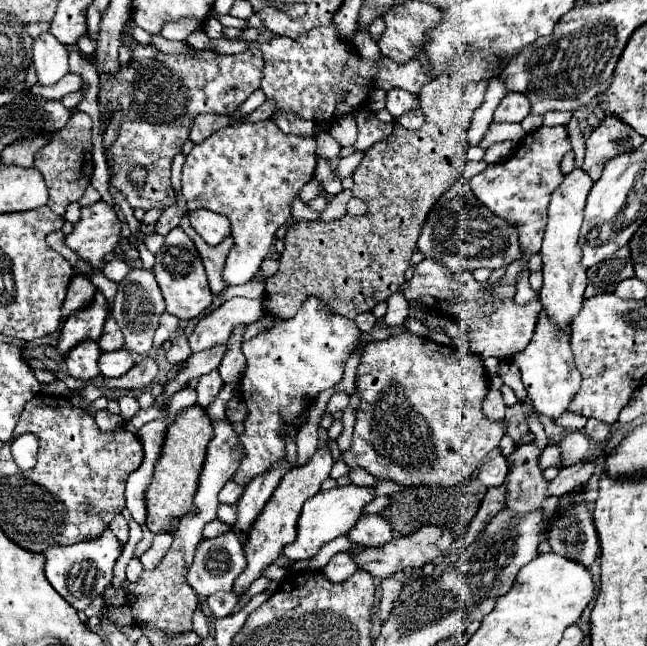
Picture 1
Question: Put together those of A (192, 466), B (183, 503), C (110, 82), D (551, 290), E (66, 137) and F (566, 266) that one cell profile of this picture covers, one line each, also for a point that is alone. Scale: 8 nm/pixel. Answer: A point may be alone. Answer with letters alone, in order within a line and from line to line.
A B
C
D F
E

